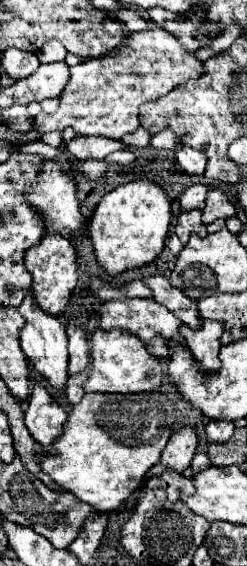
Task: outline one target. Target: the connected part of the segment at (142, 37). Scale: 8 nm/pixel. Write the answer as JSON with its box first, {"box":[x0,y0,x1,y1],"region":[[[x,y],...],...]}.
{"box":[31,27,201,141],"region":[[[151,27],[149,31],[129,33],[113,53],[85,59],[81,65],[71,67],[71,79],[59,97],[59,109],[53,115],[35,117],[31,131],[45,135],[73,127],[79,135],[103,135],[121,141],[123,135],[137,131],[139,107],[143,103],[157,101],[169,93],[173,85],[183,85],[201,73],[201,61],[197,61],[193,53],[187,53],[165,29]]]}

